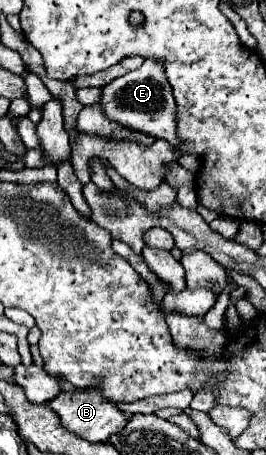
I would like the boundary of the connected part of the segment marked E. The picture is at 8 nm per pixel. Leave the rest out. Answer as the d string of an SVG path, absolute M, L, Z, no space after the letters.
M144 60L144 64L138 70L128 72L112 80L110 84L106 84L102 88L102 96L98 104L102 106L102 112L120 126L126 126L134 132L142 132L154 138L164 138L170 144L178 142L176 138L176 102L172 96L172 88L166 80L164 68L156 60Z

